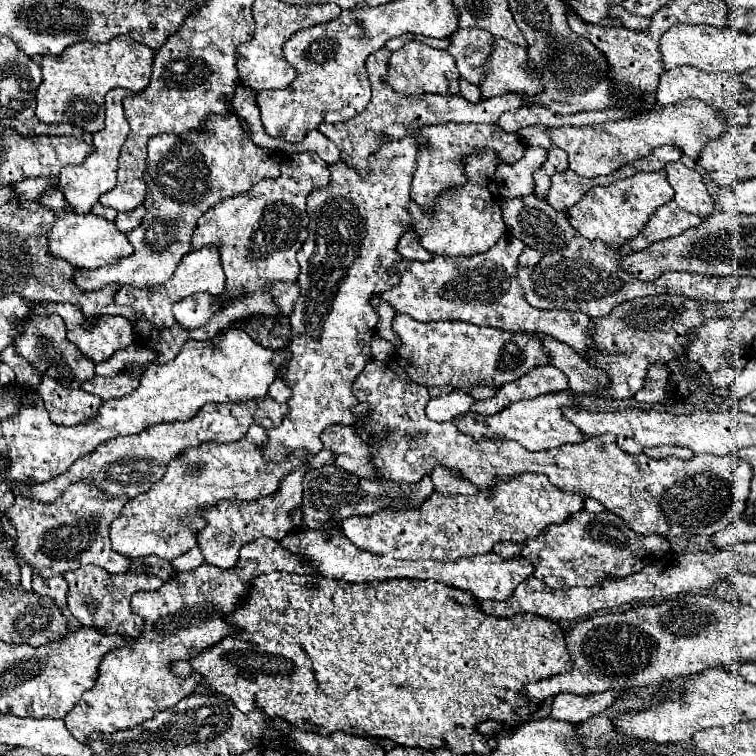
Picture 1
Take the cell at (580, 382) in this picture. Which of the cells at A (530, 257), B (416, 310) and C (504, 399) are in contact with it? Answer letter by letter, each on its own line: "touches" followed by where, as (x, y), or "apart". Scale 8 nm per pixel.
A: apart
B: touches (562, 342)
C: touches (562, 372)

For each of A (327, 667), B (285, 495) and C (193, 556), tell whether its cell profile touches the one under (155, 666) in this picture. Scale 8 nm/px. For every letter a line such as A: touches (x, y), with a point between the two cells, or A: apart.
A: touches (228, 624)
B: touches (238, 553)
C: touches (192, 568)

